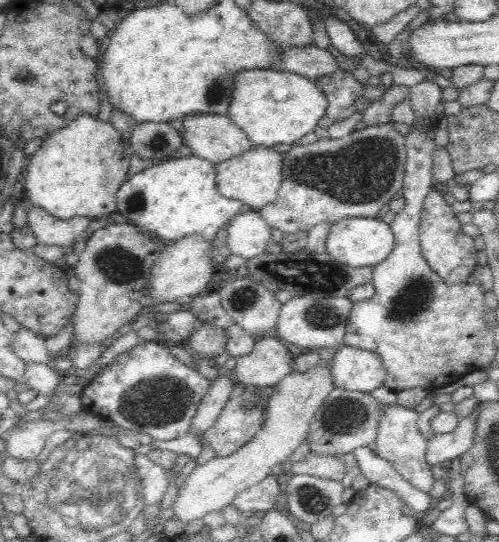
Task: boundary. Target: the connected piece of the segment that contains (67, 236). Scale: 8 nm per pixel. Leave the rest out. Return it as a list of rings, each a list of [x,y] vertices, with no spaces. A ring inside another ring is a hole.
[[[32,205],[27,210],[26,219],[38,244],[58,245],[67,251],[70,251],[74,243],[80,240],[80,236],[88,229],[92,220],[82,216],[62,220]]]

